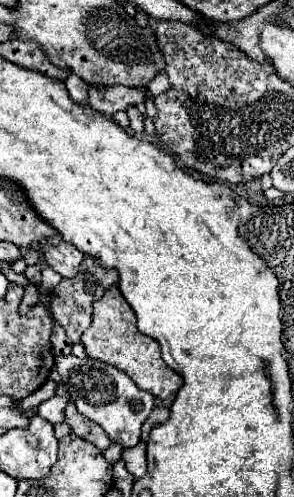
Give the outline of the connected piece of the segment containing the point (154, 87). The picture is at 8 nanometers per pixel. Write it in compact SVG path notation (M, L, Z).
M160 72L157 74L149 83L147 89L152 95L158 95L170 89L166 73Z

